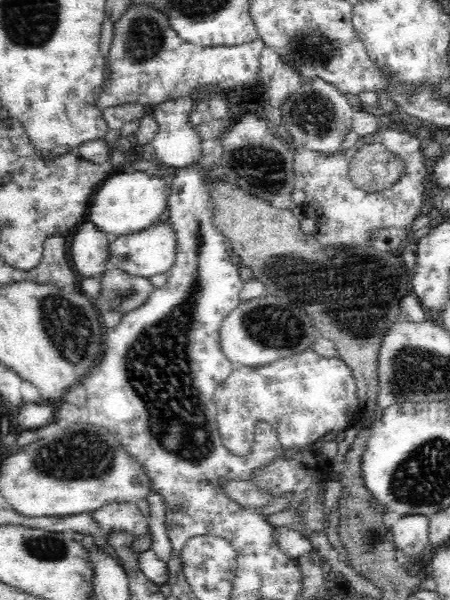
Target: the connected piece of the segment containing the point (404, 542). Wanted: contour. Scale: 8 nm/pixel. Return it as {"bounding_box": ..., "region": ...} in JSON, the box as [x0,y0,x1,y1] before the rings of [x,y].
{"bounding_box":[392,513,430,558],"region":[[[426,513],[400,515],[392,525],[392,540],[396,543],[400,556],[417,558],[430,543],[430,516]]]}

